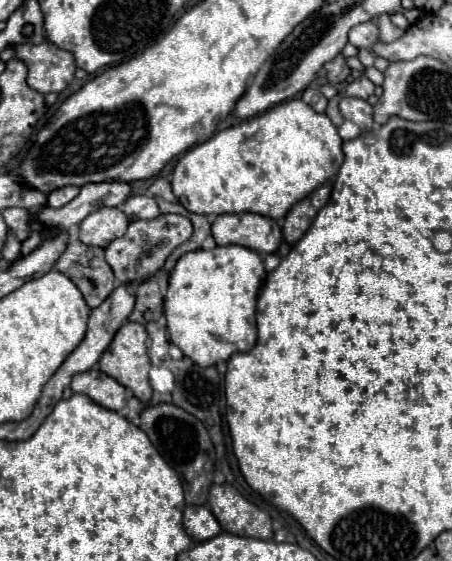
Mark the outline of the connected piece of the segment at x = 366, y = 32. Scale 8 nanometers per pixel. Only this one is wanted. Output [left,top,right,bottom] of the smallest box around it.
[348,21,378,49]

